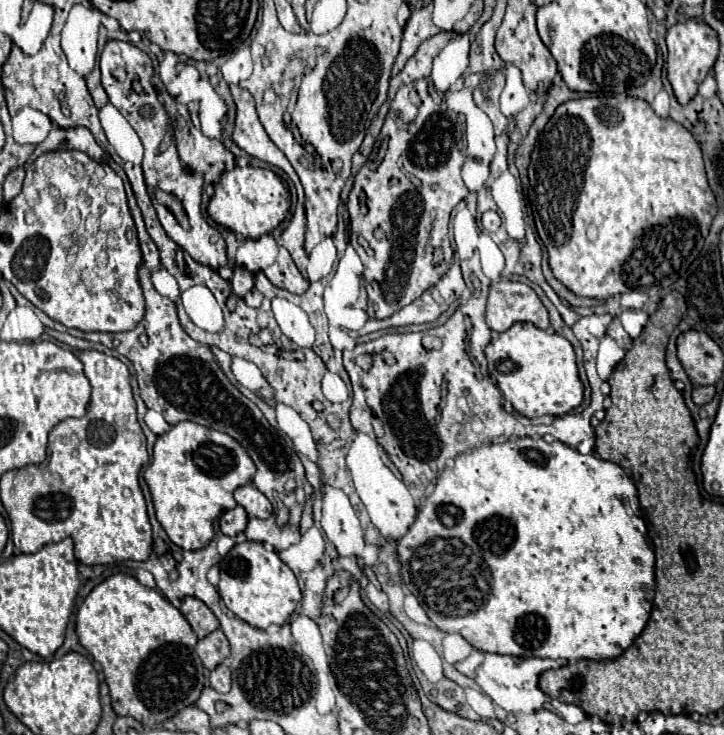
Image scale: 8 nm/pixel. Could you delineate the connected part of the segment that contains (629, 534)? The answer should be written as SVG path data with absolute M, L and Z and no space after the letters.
M522 437L504 443L490 443L472 453L458 455L436 481L434 491L424 499L414 525L398 541L400 573L412 595L426 609L430 621L444 633L462 635L474 649L484 653L504 653L518 657L550 659L616 659L644 629L654 605L654 549L648 543L644 513L638 503L638 491L624 469L612 461L594 455L582 455L566 443L546 443L542 437Z

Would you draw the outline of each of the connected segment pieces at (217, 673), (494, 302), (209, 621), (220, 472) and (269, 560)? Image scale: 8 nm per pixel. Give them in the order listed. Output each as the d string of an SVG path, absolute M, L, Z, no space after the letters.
M220 663L220 665L212 671L210 683L212 683L212 687L214 687L218 693L228 693L230 691L232 679L230 679L230 669L228 669L226 663Z
M498 281L490 285L486 323L492 331L506 331L514 323L530 321L540 329L548 329L548 311L532 287L518 281Z
M186 597L182 599L182 607L180 611L184 613L184 617L188 619L188 623L192 625L194 633L198 635L198 639L206 637L208 633L212 633L214 629L220 627L218 619L214 617L214 613L196 597Z
M180 421L168 433L160 435L154 445L154 457L150 467L144 473L144 479L150 487L156 517L164 531L168 533L170 541L182 549L196 551L206 547L214 537L214 521L228 509L234 509L238 503L234 501L234 491L252 481L256 473L256 465L250 459L248 451L228 433L208 429L194 421Z
M244 541L222 557L218 593L228 611L258 629L268 629L272 623L286 623L302 597L298 579L292 569L288 569L276 551L266 549L256 541Z

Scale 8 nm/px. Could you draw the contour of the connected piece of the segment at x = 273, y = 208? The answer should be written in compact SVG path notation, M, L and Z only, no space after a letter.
M234 167L224 173L220 183L214 187L214 197L208 205L208 215L242 235L244 239L258 239L264 233L272 233L286 217L290 209L290 193L284 187L282 179L272 169L262 167Z

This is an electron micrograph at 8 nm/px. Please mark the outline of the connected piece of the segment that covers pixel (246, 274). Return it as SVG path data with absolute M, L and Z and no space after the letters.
M234 267L234 277L230 279L230 285L236 295L244 297L254 287L254 275L244 267Z

